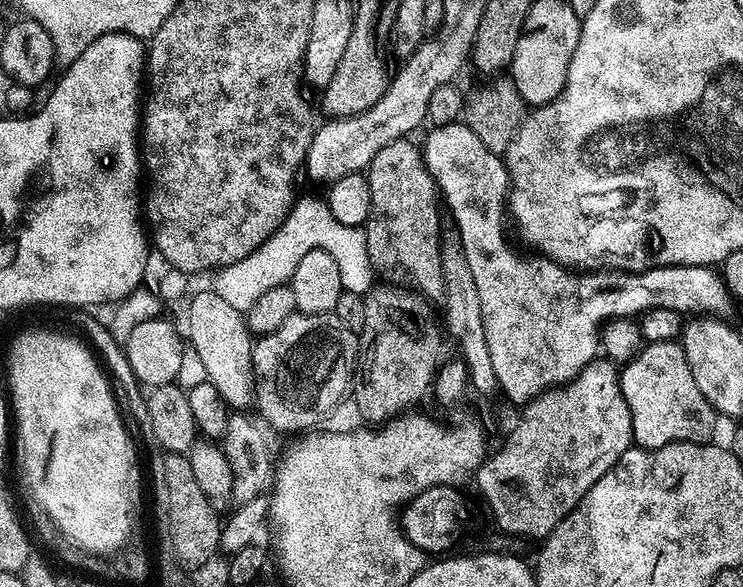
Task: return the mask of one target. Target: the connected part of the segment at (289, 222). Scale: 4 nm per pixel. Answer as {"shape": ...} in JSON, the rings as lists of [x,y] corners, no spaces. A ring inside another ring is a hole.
{"shape":[[[310,196],[299,201],[288,210],[286,217],[271,236],[259,248],[255,248],[248,256],[227,264],[215,273],[214,291],[230,306],[242,313],[247,313],[249,306],[279,284],[288,284],[294,274],[294,266],[302,262],[305,254],[318,248],[326,250],[330,258],[334,258],[338,266],[338,274],[342,274],[342,286],[345,292],[367,296],[374,287],[374,273],[370,262],[370,250],[366,250],[366,234],[363,227],[342,226],[334,214],[330,214],[327,199]]]}

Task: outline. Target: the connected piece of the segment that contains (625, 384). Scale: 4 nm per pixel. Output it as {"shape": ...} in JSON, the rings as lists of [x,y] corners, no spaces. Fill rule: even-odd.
{"shape":[[[676,340],[645,343],[635,356],[619,369],[619,374],[622,398],[626,398],[626,406],[630,406],[632,439],[639,447],[661,448],[674,442],[702,444],[713,439],[712,431],[716,428],[718,413],[710,406],[710,402],[706,402],[706,394],[698,390],[698,382],[694,382],[694,374],[690,374],[690,362],[686,362],[684,349]]]}

